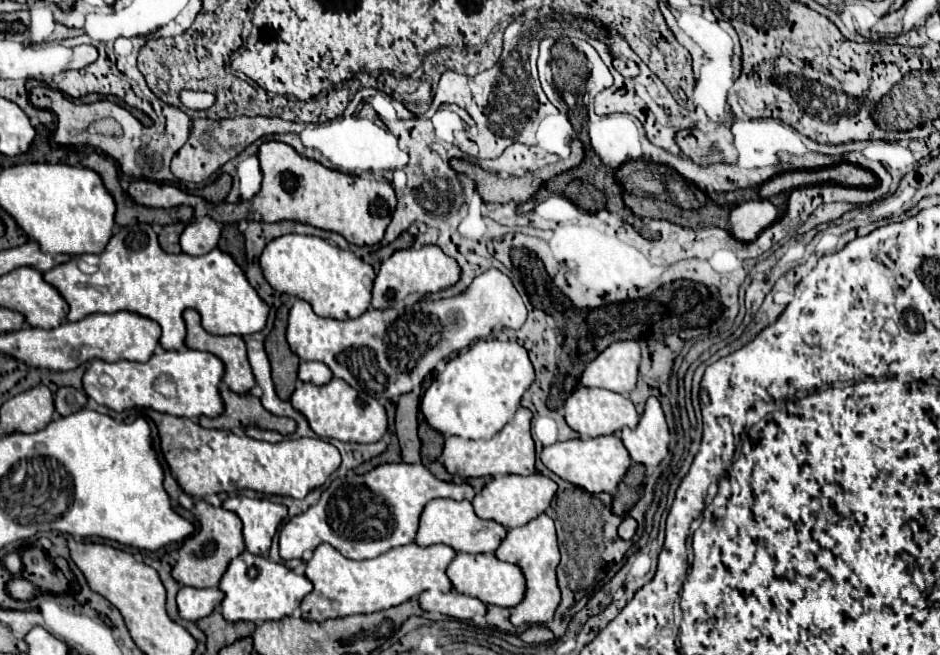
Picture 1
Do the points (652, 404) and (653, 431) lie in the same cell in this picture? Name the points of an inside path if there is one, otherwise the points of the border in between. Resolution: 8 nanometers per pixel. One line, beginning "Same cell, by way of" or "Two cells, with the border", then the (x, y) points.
Same cell, by way of (653, 418)

